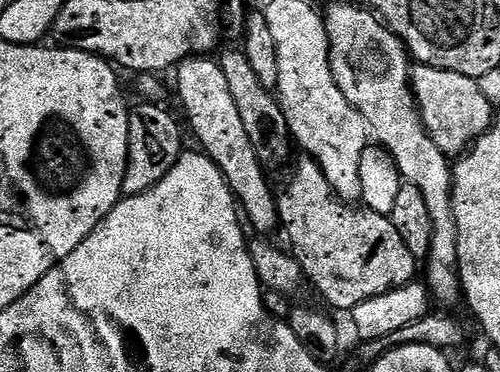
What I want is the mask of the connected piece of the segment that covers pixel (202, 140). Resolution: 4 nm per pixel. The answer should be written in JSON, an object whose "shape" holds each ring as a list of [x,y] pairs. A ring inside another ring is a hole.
{"shape":[[[192,57],[179,64],[177,74],[179,99],[183,102],[183,111],[187,114],[192,133],[199,138],[198,146],[202,154],[209,156],[217,169],[221,169],[229,189],[241,204],[242,214],[249,227],[251,222],[255,233],[263,237],[270,236],[270,231],[278,232],[281,224],[276,188],[271,188],[267,180],[268,168],[263,166],[257,157],[257,149],[253,149],[253,141],[249,141],[249,136],[245,134],[241,113],[233,102],[225,73],[221,73],[221,65],[211,57]]]}

